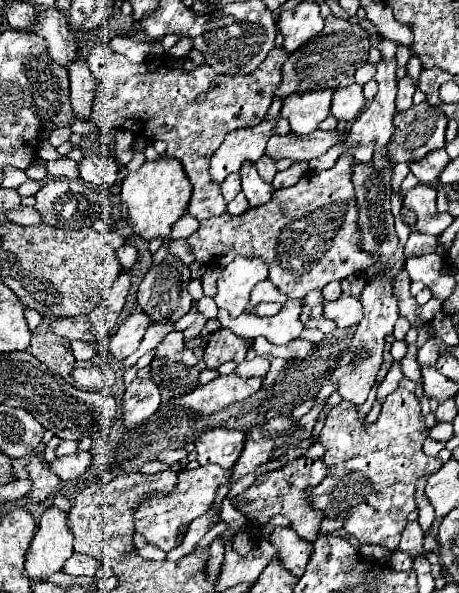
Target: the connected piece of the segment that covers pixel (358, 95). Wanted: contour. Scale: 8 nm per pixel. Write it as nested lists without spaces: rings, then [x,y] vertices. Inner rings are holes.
[[[349,85],[345,89],[335,91],[331,113],[341,121],[353,121],[365,107],[365,96],[361,85]]]

